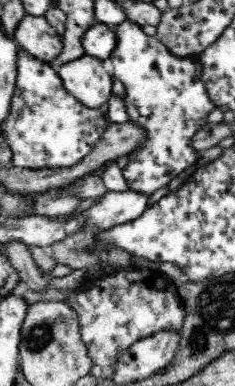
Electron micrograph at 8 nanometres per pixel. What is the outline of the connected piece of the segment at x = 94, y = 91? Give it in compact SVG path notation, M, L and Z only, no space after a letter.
M83 55L57 69L64 89L89 108L97 108L113 93L113 75L107 62Z

